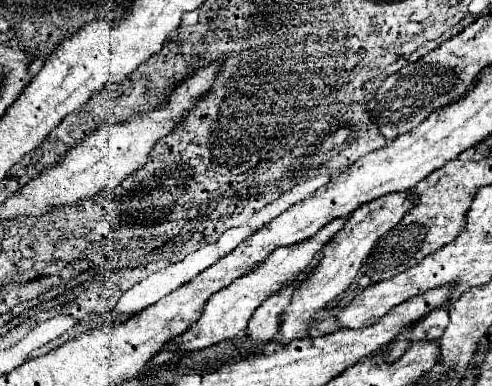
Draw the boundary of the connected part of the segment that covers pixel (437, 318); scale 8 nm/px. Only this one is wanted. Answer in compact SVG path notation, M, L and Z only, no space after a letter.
M434 309L430 315L422 317L412 329L412 341L430 341L440 339L448 325L448 309Z

